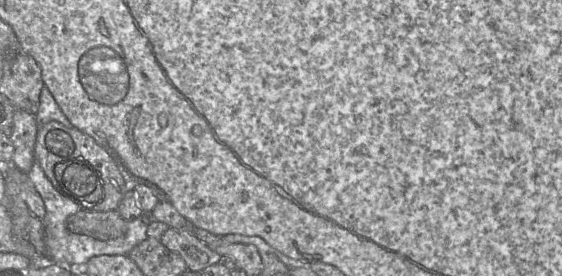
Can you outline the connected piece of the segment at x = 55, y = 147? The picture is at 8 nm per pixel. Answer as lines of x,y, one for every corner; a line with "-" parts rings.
50,121
38,127
35,160
53,187
81,209
106,212
116,210
125,192
131,187
114,158
91,136
75,127

